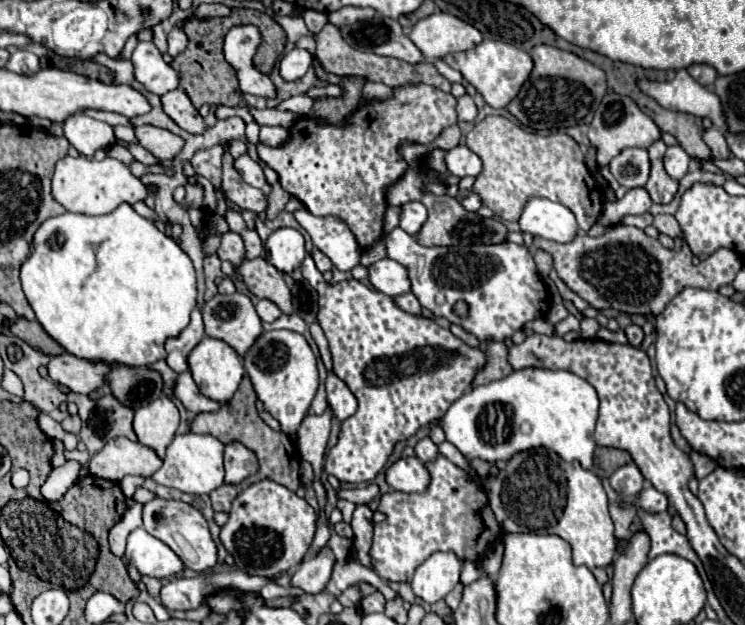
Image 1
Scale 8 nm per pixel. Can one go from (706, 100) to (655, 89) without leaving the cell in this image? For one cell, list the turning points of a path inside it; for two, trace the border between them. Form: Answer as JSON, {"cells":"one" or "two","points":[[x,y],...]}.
{"cells":"one","points":[[675,100]]}

